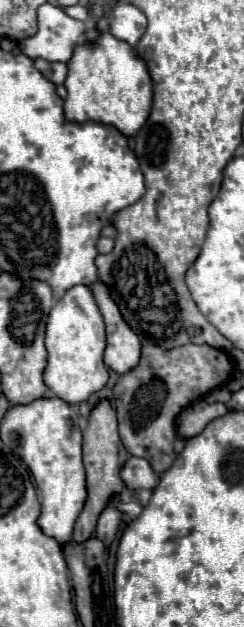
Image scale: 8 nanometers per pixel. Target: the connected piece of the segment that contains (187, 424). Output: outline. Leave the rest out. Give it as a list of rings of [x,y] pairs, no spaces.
[[[215,402],[215,404],[209,404],[205,408],[199,408],[199,406],[193,406],[193,408],[187,408],[179,414],[179,422],[177,422],[177,432],[179,436],[183,438],[191,438],[195,434],[199,434],[207,422],[219,418],[227,414],[227,406],[221,404],[221,402]]]

